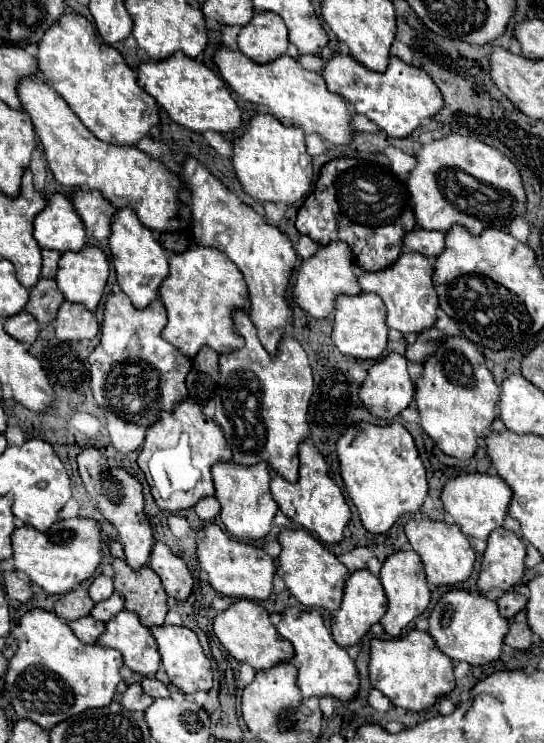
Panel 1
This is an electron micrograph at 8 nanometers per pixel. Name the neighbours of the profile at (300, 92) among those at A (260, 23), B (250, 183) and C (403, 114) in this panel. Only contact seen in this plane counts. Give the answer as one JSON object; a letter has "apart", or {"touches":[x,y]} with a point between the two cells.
{"A":{"touches":[255,61]},"B":{"touches":[288,125]},"C":{"touches":[336,93]}}

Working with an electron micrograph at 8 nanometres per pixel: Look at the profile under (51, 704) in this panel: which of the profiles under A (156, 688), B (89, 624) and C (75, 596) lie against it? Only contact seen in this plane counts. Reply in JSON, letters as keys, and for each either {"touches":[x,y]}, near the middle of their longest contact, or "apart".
{"A":"apart","B":{"touches":[78,637]},"C":{"touches":[59,617]}}

